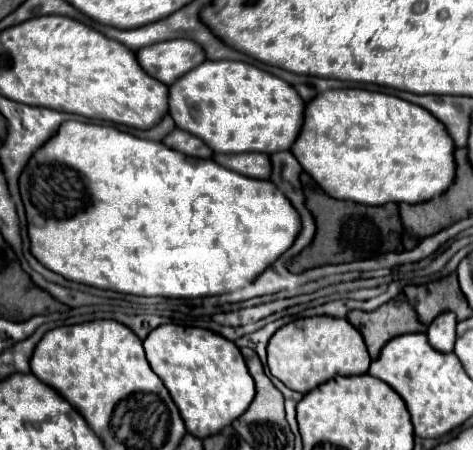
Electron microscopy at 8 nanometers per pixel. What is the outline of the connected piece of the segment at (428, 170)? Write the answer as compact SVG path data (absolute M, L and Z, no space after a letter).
M345 88L327 90L311 100L305 108L305 122L291 152L303 170L333 198L351 200L365 206L383 206L389 202L419 204L439 196L455 180L457 164L453 156L455 144L447 136L447 128L421 106L409 104L397 96L383 92Z

